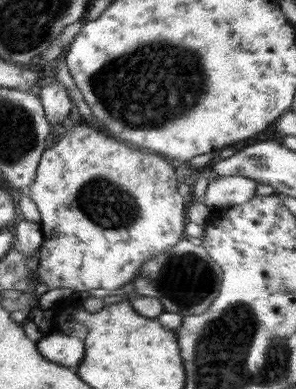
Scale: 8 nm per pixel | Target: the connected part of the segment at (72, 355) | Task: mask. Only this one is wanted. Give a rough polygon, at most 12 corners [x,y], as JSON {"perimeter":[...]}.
{"perimeter":[[62,332],[36,342],[44,358],[73,371],[84,359],[84,341]]}

